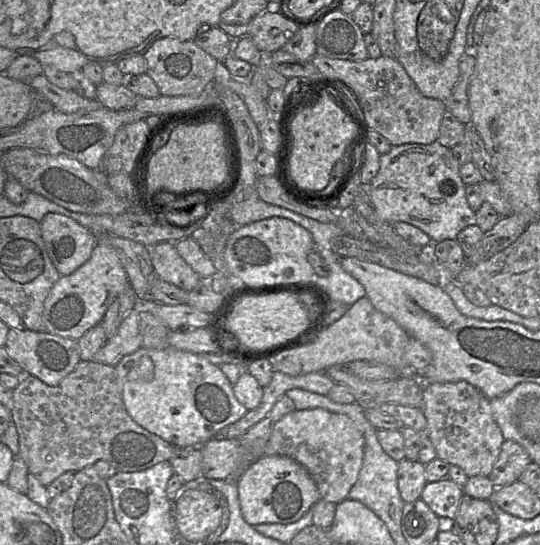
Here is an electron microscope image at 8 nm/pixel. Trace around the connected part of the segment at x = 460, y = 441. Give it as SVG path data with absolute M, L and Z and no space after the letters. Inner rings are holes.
M466 381L449 383L423 382L422 412L428 423L428 436L437 457L457 465L466 476L488 477L505 441L491 409L490 399Z

